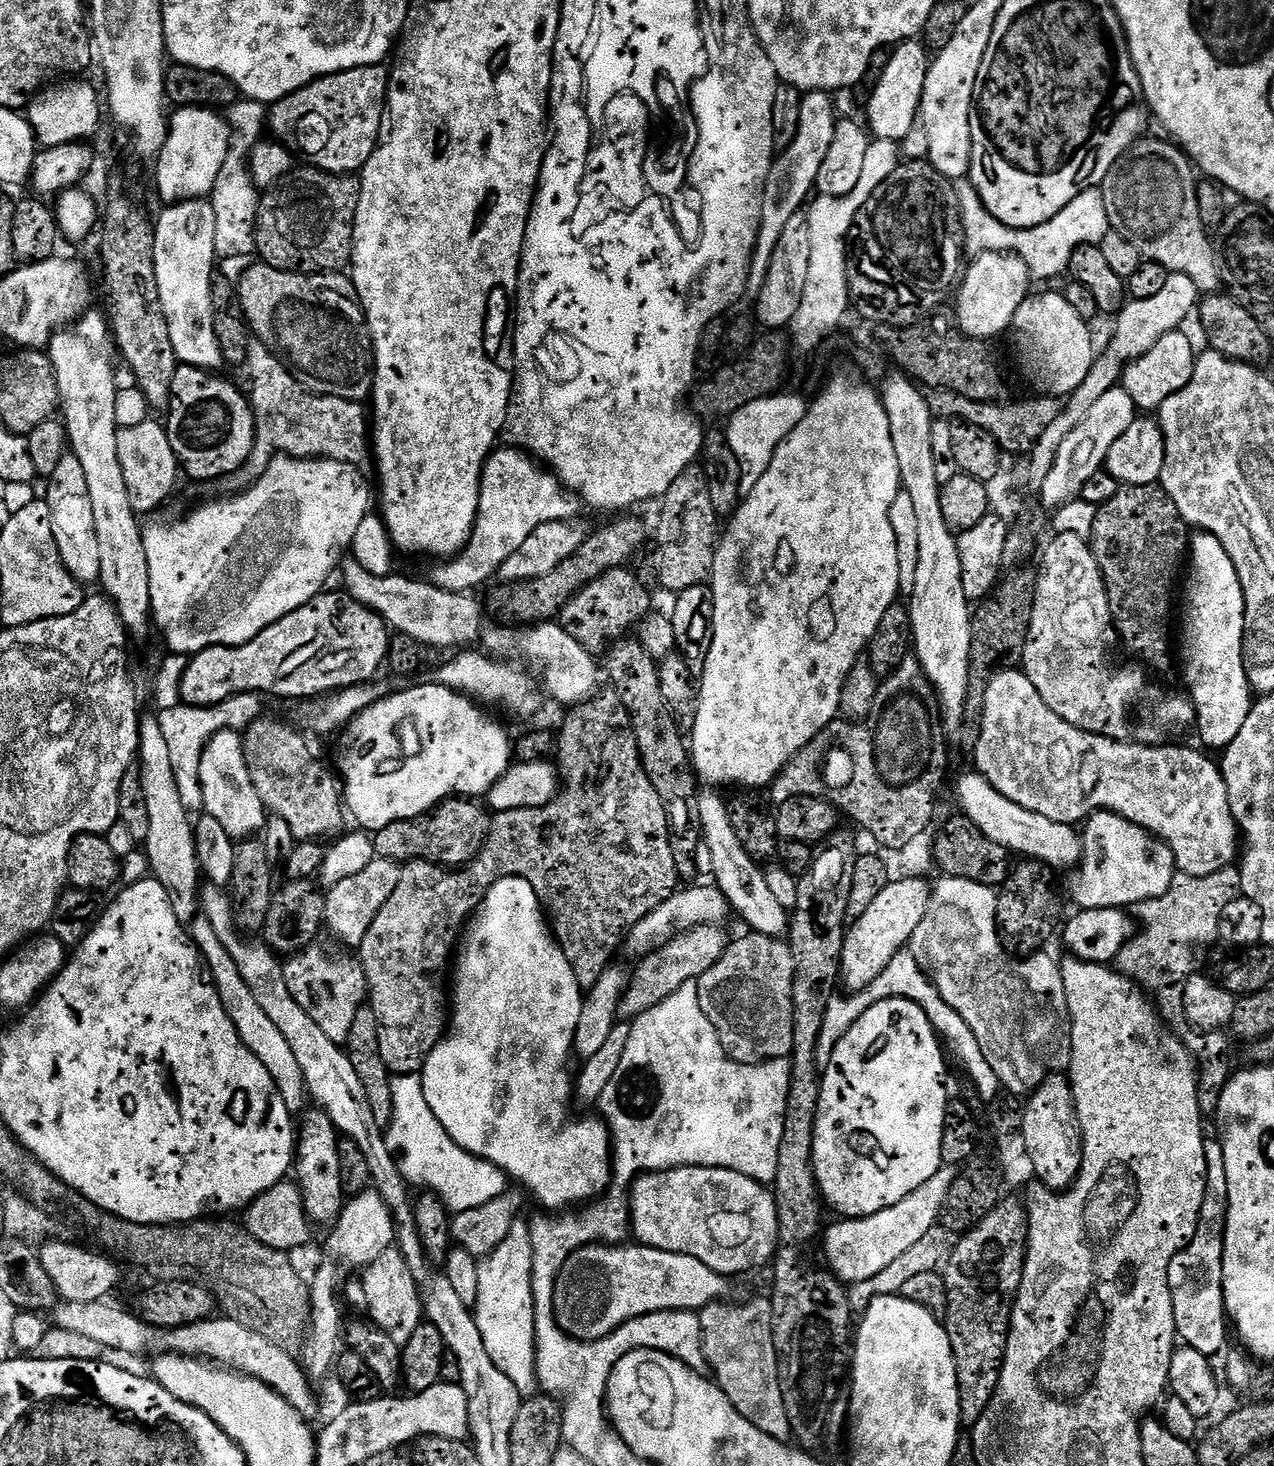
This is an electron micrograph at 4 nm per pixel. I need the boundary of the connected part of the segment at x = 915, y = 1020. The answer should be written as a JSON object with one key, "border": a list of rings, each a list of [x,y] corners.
{"border":[[[895,996],[889,1000],[878,1002],[870,1006],[854,1022],[854,1026],[843,1029],[840,1041],[832,1048],[828,1056],[828,1065],[825,1063],[820,1077],[820,1101],[818,1102],[818,1118],[814,1126],[814,1170],[816,1181],[820,1187],[820,1195],[827,1207],[832,1208],[840,1218],[859,1218],[862,1216],[873,1216],[914,1194],[922,1186],[922,1182],[930,1182],[934,1174],[942,1166],[942,1126],[946,1118],[946,1106],[950,1103],[948,1088],[944,1085],[944,1052],[942,1041],[937,1036],[930,1018],[912,1000],[903,1000],[901,996]]]}

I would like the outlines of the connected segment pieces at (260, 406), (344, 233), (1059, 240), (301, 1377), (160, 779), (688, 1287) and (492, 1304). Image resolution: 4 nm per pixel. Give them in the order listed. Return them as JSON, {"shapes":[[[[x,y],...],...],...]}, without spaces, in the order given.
{"shapes":[[[[253,339],[247,349],[248,380],[252,383],[250,391],[250,403],[252,415],[256,418],[256,440],[252,444],[252,453],[248,461],[238,470],[234,470],[228,476],[221,476],[215,481],[221,497],[227,498],[242,492],[247,492],[252,485],[257,484],[262,474],[268,468],[270,461],[277,456],[293,456],[296,460],[337,460],[343,464],[361,466],[370,460],[370,420],[364,417],[363,403],[354,400],[343,400],[337,396],[318,396],[315,392],[307,392],[299,384],[286,365],[281,362],[271,350],[261,342]]],[[[315,166],[297,167],[260,197],[256,250],[263,263],[283,272],[333,274],[352,263],[354,218],[360,182],[355,175],[335,176]]],[[[971,179],[955,181],[954,187],[960,203],[960,215],[964,218],[965,241],[969,245],[973,244],[977,253],[1003,252],[1020,257],[1029,268],[1030,276],[1037,281],[1040,279],[1041,282],[1047,282],[1055,276],[1064,276],[1074,250],[1078,250],[1080,244],[1100,244],[1110,230],[1106,218],[1106,202],[1102,198],[1100,188],[1091,188],[1078,194],[1078,198],[1070,202],[1070,206],[1066,206],[1054,219],[1042,226],[1011,228],[998,222],[998,218],[994,218],[994,214],[986,210]]],[[[95,1300],[94,1302],[60,1302],[57,1303],[54,1309],[54,1315],[56,1315],[56,1320],[54,1320],[55,1327],[61,1328],[62,1330],[68,1330],[71,1333],[80,1334],[85,1338],[90,1338],[91,1341],[98,1342],[98,1345],[102,1346],[109,1353],[111,1352],[129,1352],[130,1355],[136,1356],[139,1352],[144,1352],[147,1348],[160,1348],[161,1353],[164,1354],[183,1354],[186,1356],[190,1356],[193,1358],[203,1358],[205,1361],[211,1362],[213,1365],[219,1366],[225,1370],[231,1370],[234,1372],[239,1372],[241,1376],[254,1376],[257,1380],[261,1380],[266,1386],[270,1386],[274,1389],[274,1391],[284,1400],[288,1401],[288,1405],[291,1406],[293,1410],[300,1413],[301,1416],[305,1418],[311,1418],[312,1415],[316,1412],[316,1400],[312,1397],[312,1392],[308,1389],[308,1383],[310,1383],[309,1377],[305,1374],[302,1369],[301,1363],[296,1360],[291,1351],[287,1348],[279,1348],[278,1346],[274,1346],[274,1342],[266,1342],[266,1338],[262,1338],[262,1334],[254,1334],[254,1330],[246,1330],[246,1326],[238,1326],[238,1322],[234,1322],[233,1320],[227,1318],[219,1318],[220,1320],[216,1320],[217,1318],[209,1318],[203,1320],[202,1322],[198,1322],[197,1324],[191,1324],[190,1326],[182,1326],[181,1328],[170,1328],[167,1330],[157,1330],[155,1328],[151,1328],[149,1324],[144,1323],[143,1320],[140,1319],[139,1315],[133,1314],[131,1311],[123,1312],[120,1308],[115,1308],[114,1305],[108,1304],[112,1302],[105,1302],[104,1300]]],[[[156,714],[140,717],[141,766],[138,775],[145,791],[146,810],[149,811],[150,829],[144,841],[144,853],[148,859],[149,871],[153,879],[163,886],[165,899],[170,902],[172,916],[183,925],[195,920],[200,910],[199,893],[202,873],[197,862],[194,826],[190,814],[180,800],[172,761],[169,760],[166,740]]],[[[590,1244],[587,1248],[578,1249],[565,1262],[564,1269],[556,1280],[554,1310],[556,1324],[567,1336],[574,1340],[600,1340],[636,1316],[645,1316],[651,1312],[696,1312],[711,1304],[733,1299],[733,1281],[721,1272],[710,1270],[710,1266],[706,1266],[706,1262],[698,1262],[698,1258],[647,1246],[628,1247]]],[[[517,1218],[514,1226],[510,1226],[510,1234],[489,1256],[483,1257],[478,1264],[478,1294],[474,1315],[478,1322],[478,1330],[482,1330],[482,1338],[486,1342],[486,1350],[490,1350],[490,1358],[514,1382],[514,1386],[522,1394],[537,1391],[536,1382],[536,1339],[534,1338],[534,1290],[532,1289],[532,1243],[530,1227],[524,1220]]]]}

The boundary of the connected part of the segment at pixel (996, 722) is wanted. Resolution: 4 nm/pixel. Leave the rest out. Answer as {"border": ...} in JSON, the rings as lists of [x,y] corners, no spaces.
{"border":[[[1013,670],[998,674],[988,683],[986,706],[984,707],[984,717],[982,718],[982,734],[978,738],[974,749],[974,755],[976,755],[974,768],[981,776],[985,776],[1003,796],[1010,798],[1010,802],[1014,802],[1026,810],[1034,810],[1054,822],[1076,826],[1081,822],[1087,821],[1093,812],[1112,812],[1116,816],[1126,818],[1138,825],[1139,828],[1144,828],[1151,836],[1156,837],[1157,840],[1164,841],[1171,848],[1172,853],[1175,854],[1176,867],[1183,875],[1193,877],[1210,876],[1219,873],[1219,868],[1226,867],[1232,859],[1233,863],[1238,856],[1238,829],[1234,814],[1230,810],[1230,798],[1226,790],[1224,773],[1217,761],[1215,764],[1214,761],[1207,760],[1203,756],[1203,754],[1205,755],[1203,751],[1200,751],[1200,753],[1195,752],[1192,748],[1176,747],[1180,746],[1172,742],[1153,746],[1151,744],[1111,740],[1109,736],[1099,736],[1093,732],[1084,732],[1081,728],[1070,726],[1070,722],[1058,718],[1058,714],[1054,714],[1054,710],[1050,710],[1050,706],[1046,706],[1046,702],[1042,702],[1042,694],[1038,694],[1038,690],[1034,690],[1034,682],[1030,682],[1030,678],[1025,676],[1023,671]]]}

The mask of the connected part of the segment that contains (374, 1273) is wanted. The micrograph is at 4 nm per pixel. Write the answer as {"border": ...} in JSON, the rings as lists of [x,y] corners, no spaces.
{"border":[[[397,1248],[388,1249],[366,1267],[360,1281],[366,1294],[367,1317],[396,1345],[404,1347],[424,1318],[419,1288],[406,1266],[404,1255]]]}

